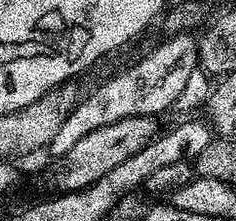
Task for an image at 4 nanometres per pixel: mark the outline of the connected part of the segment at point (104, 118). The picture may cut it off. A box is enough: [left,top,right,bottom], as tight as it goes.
[48,34,198,157]

